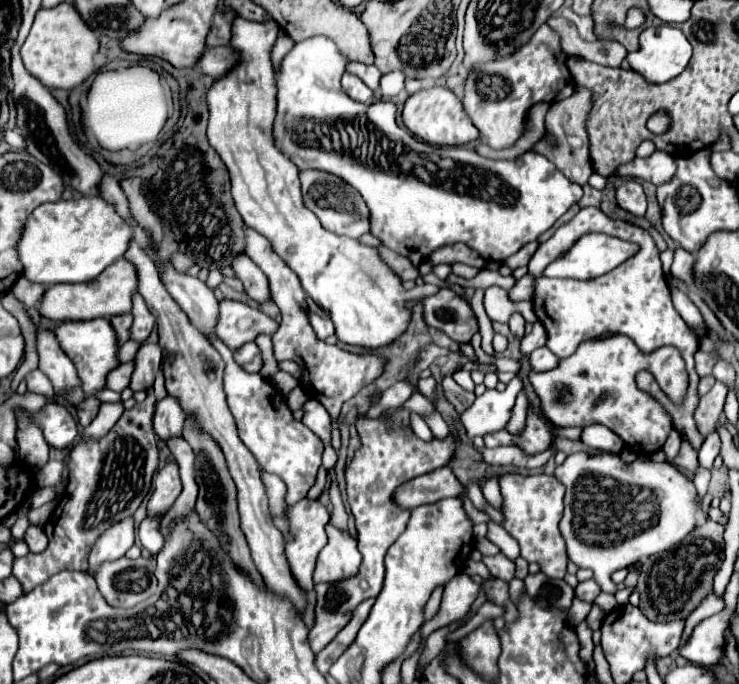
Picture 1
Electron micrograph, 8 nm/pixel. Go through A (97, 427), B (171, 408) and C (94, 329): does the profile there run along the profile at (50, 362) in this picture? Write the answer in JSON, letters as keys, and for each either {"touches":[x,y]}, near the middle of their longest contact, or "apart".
{"A":"apart","B":"apart","C":{"touches":[66,356]}}

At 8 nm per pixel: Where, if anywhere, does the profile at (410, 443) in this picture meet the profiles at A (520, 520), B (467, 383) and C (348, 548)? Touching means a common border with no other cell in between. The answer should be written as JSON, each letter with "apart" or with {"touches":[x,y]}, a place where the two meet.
{"A":"apart","B":"apart","C":{"touches":[347,576]}}

